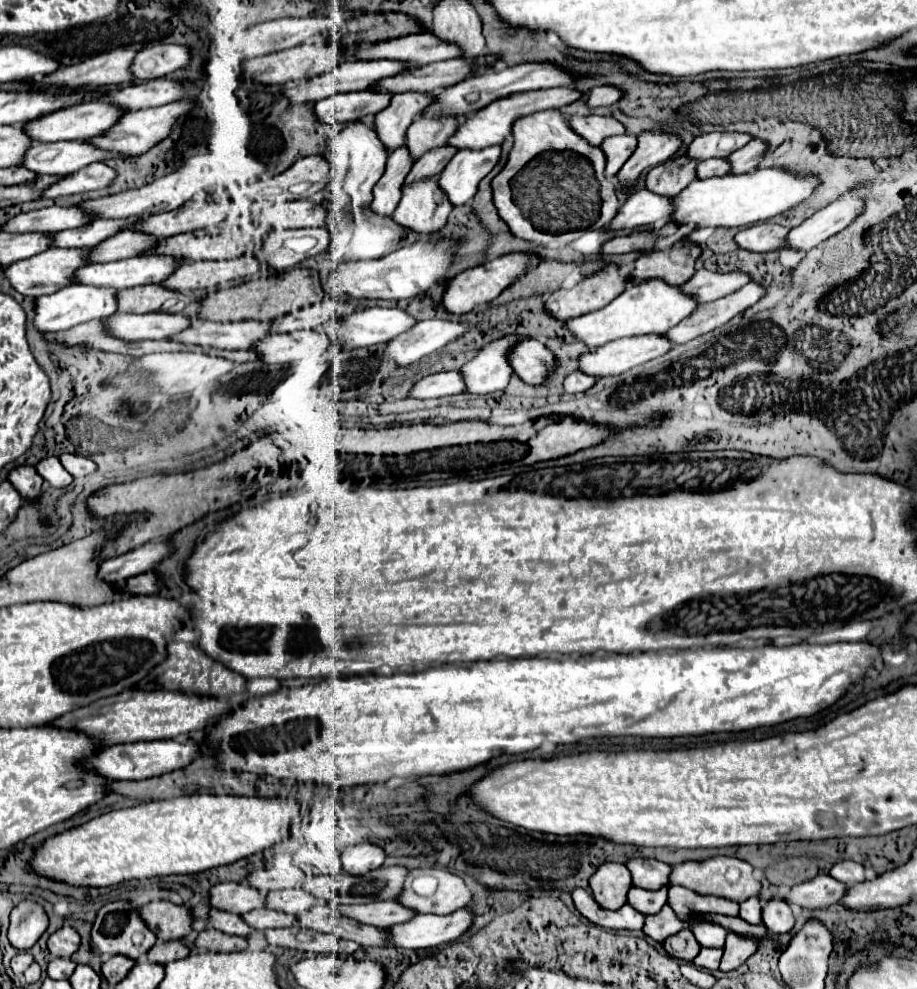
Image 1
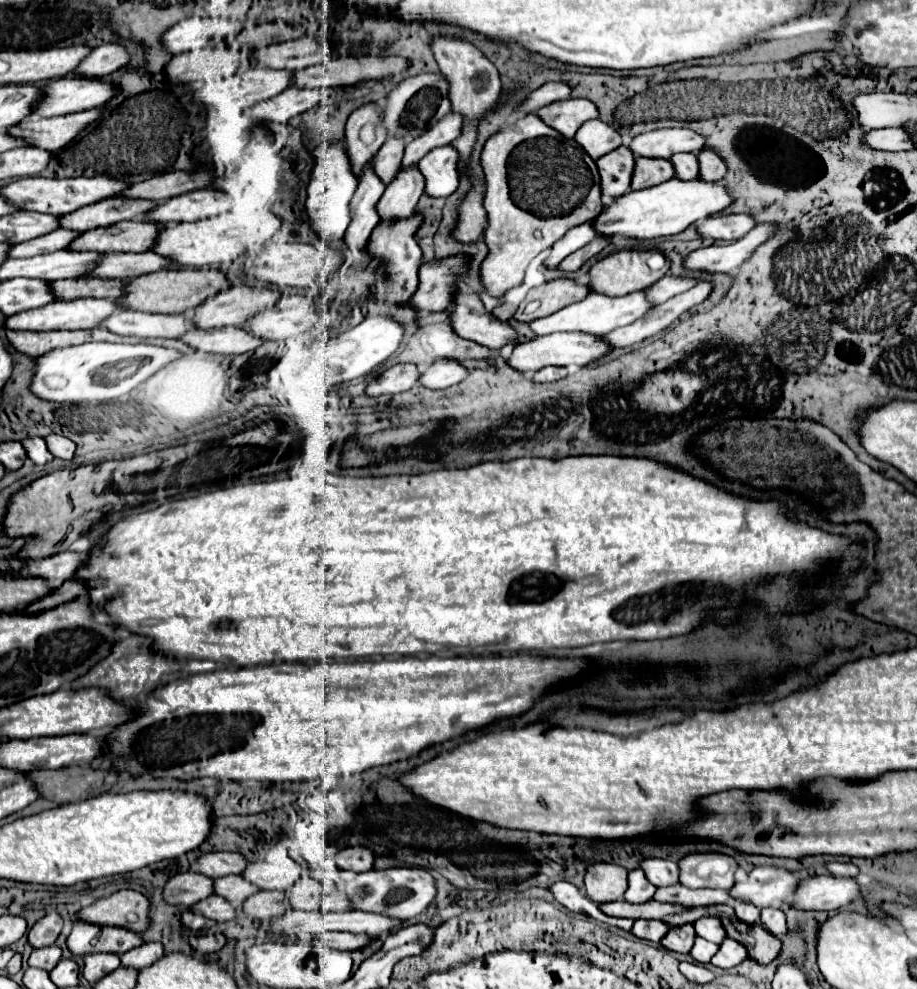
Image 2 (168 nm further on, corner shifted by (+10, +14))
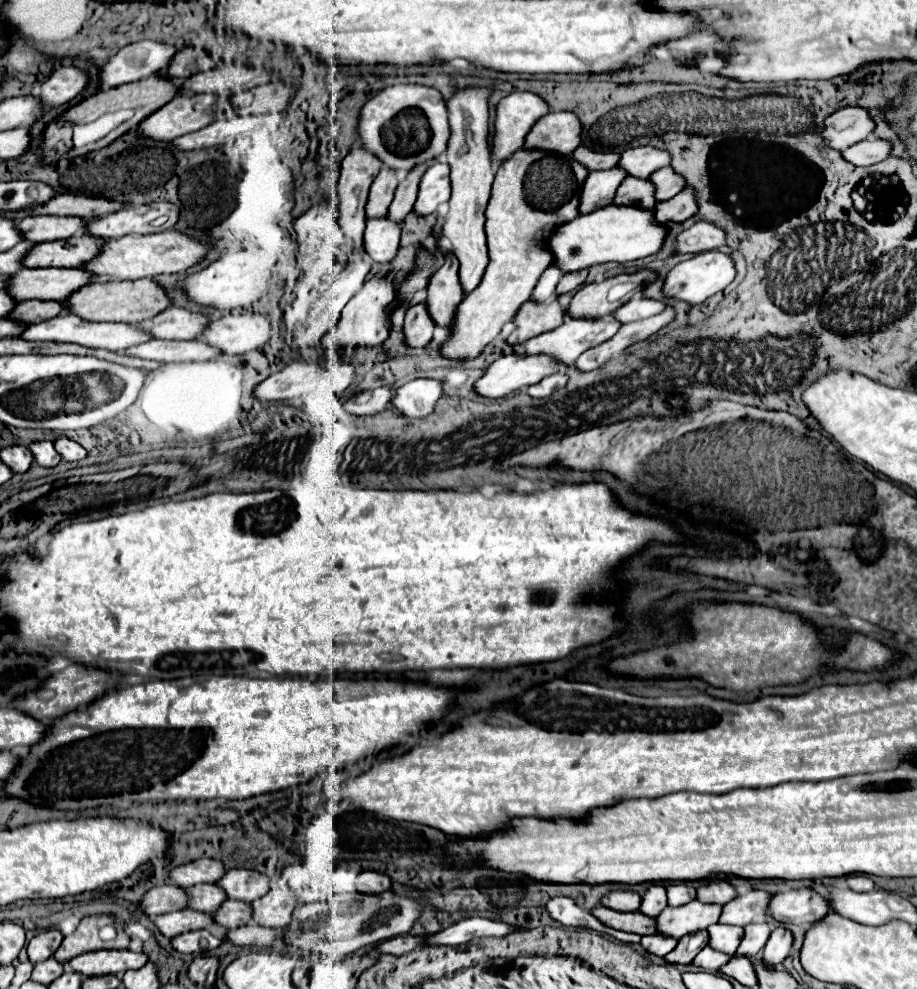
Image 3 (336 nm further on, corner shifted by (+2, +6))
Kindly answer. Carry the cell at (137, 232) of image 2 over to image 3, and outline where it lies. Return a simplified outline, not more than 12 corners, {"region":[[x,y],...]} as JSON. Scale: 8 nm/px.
{"region":[[79,234],[35,244],[25,268],[75,268],[101,238]]}

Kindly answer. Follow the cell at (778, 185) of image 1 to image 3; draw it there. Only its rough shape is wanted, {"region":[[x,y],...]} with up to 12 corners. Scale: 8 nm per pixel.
{"region":[[611,204],[555,228],[567,274],[661,250],[655,210]]}

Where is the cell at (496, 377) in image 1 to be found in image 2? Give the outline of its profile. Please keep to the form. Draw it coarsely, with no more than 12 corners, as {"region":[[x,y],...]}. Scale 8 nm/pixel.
{"region":[[451,358],[433,362],[421,374],[431,390],[447,388],[471,370]]}

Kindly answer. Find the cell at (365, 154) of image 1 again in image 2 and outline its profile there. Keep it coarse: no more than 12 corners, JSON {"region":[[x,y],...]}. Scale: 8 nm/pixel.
{"region":[[343,144],[315,150],[307,212],[321,240],[347,228],[357,178]]}

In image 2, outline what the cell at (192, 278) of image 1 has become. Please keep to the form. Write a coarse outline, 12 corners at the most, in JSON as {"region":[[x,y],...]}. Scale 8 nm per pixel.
{"region":[[155,252],[105,254],[91,276],[129,280],[169,268]]}

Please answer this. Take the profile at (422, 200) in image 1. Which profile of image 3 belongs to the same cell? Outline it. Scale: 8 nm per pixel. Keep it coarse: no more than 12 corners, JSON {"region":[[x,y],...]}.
{"region":[[379,274],[345,306],[337,342],[379,346],[397,288]]}

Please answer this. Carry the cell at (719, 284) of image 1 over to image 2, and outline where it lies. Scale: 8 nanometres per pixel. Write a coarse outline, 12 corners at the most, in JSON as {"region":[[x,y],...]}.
{"region":[[667,272],[647,288],[647,298],[661,304],[687,292],[697,278],[673,276]]}

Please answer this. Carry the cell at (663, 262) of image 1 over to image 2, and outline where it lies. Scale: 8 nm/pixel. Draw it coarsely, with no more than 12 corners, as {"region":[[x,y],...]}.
{"region":[[621,250],[591,268],[593,292],[623,296],[663,278],[661,250]]}

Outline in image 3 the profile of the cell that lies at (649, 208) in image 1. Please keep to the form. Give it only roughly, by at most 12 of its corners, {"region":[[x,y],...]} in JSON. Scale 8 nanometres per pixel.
{"region":[[555,266],[541,274],[529,300],[549,302],[563,276]]}

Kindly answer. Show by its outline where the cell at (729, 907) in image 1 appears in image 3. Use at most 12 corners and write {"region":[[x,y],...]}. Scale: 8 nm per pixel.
{"region":[[719,904],[667,906],[657,934],[681,940],[719,920]]}

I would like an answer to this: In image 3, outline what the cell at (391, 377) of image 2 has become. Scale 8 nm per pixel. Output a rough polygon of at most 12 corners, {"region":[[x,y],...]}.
{"region":[[387,386],[363,390],[345,402],[345,412],[369,416],[387,408]]}

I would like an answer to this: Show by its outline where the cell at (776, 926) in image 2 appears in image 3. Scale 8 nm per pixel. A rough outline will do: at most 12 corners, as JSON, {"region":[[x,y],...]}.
{"region":[[785,928],[771,932],[761,962],[779,968],[793,946]]}

